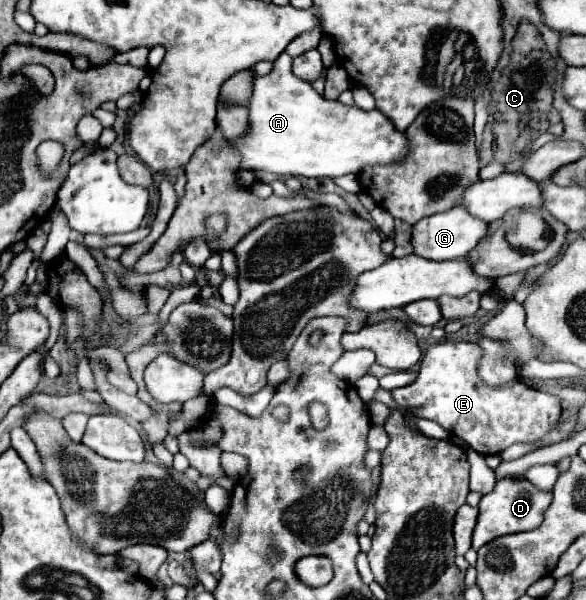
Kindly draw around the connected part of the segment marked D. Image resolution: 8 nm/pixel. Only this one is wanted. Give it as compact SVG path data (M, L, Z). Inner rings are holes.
M507 477L507 479L497 481L493 493L481 497L471 547L479 549L479 547L483 547L485 543L489 543L489 541L493 541L497 537L537 529L541 525L543 513L549 507L549 503L551 503L551 493L537 491L535 485L531 485L527 479L511 479L511 477Z

